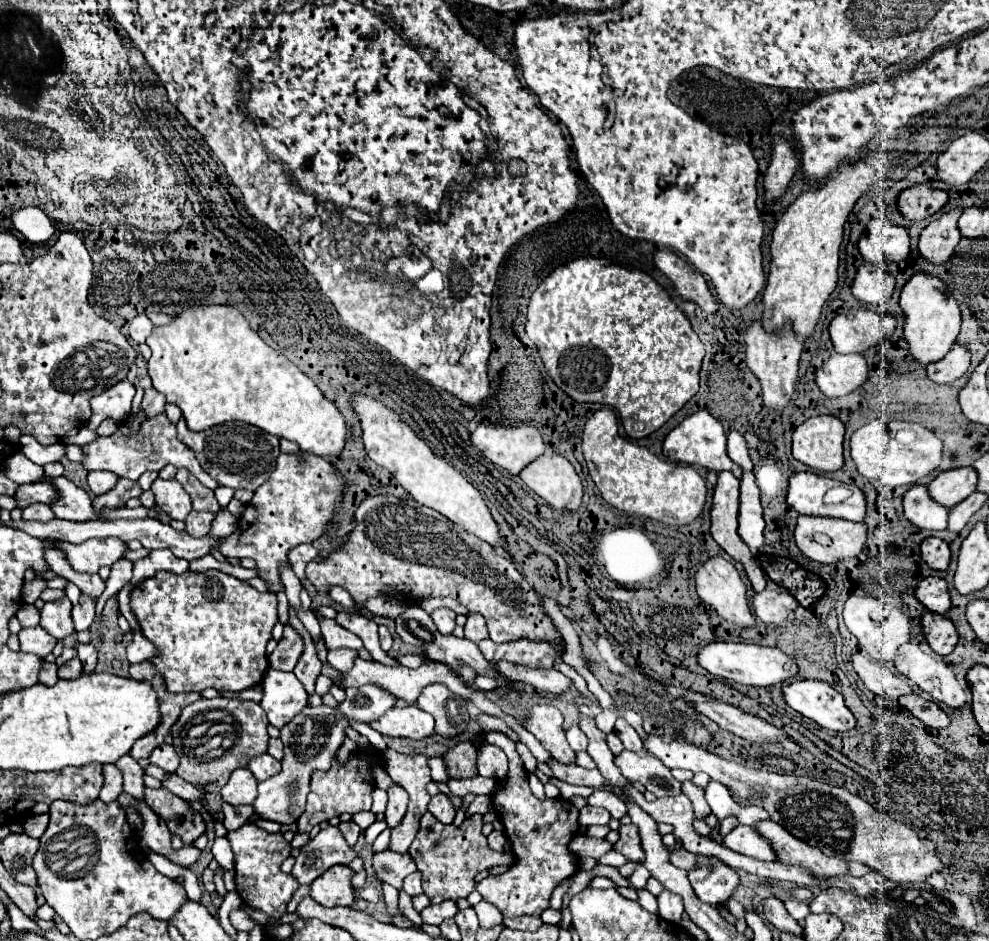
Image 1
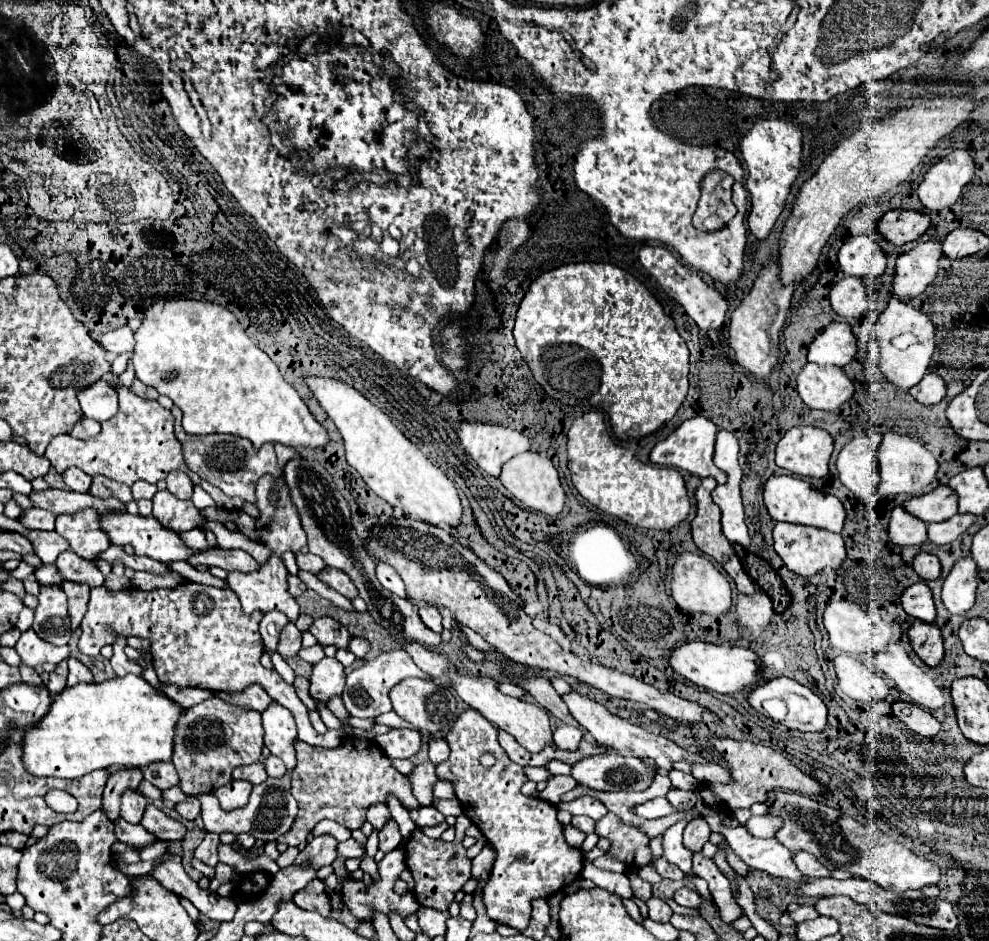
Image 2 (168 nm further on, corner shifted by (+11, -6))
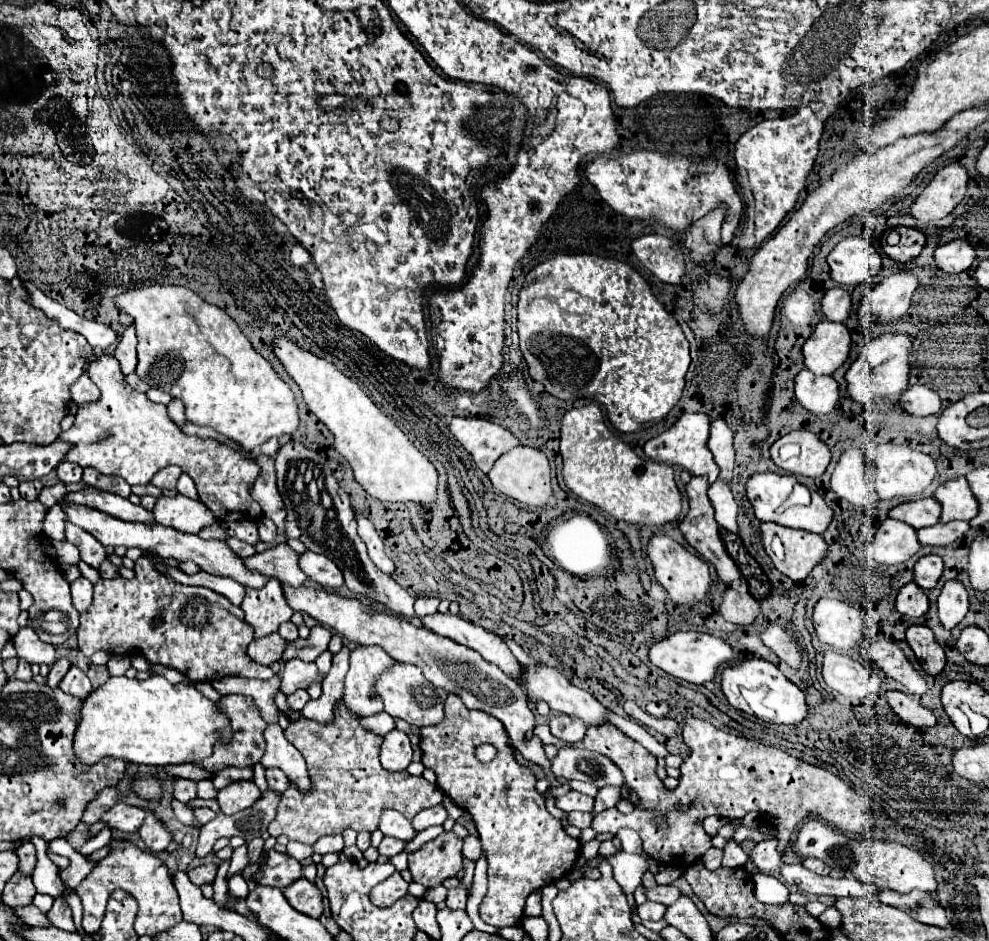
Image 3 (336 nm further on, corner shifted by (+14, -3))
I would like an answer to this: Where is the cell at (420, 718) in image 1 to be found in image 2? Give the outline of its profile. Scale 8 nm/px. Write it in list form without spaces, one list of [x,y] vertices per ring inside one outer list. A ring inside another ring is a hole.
[[[393,728],[389,734],[377,736],[375,742],[389,758],[405,760],[405,758],[411,758],[413,754],[419,752],[421,734],[415,730],[407,730],[407,728],[403,728],[403,730]]]

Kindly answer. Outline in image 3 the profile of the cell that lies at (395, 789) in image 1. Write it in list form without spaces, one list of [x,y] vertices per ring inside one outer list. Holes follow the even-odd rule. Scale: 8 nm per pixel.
[[[384,837],[380,847],[378,847],[378,853],[386,855],[386,857],[392,857],[392,855],[396,855],[400,851],[404,851],[404,843],[398,841],[398,839],[392,839],[392,837]]]

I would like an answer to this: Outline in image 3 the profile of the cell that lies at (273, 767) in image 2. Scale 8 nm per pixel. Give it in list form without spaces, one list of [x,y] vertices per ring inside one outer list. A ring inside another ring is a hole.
[[[266,769],[266,781],[268,781],[268,787],[278,791],[278,793],[284,793],[288,789],[288,781],[286,781],[286,775],[278,769]]]

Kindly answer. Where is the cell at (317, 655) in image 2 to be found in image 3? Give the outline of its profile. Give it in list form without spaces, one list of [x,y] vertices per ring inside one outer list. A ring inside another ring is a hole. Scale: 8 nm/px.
[[[270,633],[270,637],[254,639],[248,647],[248,655],[254,661],[260,661],[264,665],[270,665],[272,661],[278,661],[280,655],[286,651],[288,641],[284,641],[278,633]]]

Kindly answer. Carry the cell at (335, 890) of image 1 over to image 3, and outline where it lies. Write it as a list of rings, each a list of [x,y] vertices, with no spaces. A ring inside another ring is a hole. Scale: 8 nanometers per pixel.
[[[302,877],[302,879],[294,881],[294,885],[288,885],[282,891],[284,891],[284,897],[288,899],[288,903],[296,911],[300,911],[308,917],[316,917],[316,919],[322,915],[322,893],[308,879]]]

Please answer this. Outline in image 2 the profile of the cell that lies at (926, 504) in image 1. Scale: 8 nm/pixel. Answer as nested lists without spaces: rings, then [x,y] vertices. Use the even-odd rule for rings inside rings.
[[[897,506],[891,512],[889,538],[897,546],[919,546],[927,540],[927,524],[909,516],[903,506]]]

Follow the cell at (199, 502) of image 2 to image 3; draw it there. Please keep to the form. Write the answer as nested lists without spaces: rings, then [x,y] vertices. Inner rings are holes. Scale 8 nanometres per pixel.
[[[182,473],[180,475],[180,479],[178,479],[178,493],[182,493],[182,495],[186,495],[186,497],[190,497],[190,499],[198,499],[198,491],[196,491],[196,485],[194,485],[194,481],[186,475],[186,473]]]

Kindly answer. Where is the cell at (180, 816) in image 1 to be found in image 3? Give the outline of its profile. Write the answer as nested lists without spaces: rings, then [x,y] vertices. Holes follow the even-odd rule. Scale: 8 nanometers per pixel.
[[[148,811],[138,835],[142,837],[142,841],[146,843],[148,849],[152,851],[164,851],[170,843],[172,843],[172,833],[164,827],[164,823]]]

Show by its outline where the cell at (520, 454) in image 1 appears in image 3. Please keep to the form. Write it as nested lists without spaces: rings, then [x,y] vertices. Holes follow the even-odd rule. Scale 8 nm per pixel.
[[[454,417],[450,433],[472,455],[476,467],[488,473],[498,457],[514,449],[520,441],[502,425],[482,417]]]

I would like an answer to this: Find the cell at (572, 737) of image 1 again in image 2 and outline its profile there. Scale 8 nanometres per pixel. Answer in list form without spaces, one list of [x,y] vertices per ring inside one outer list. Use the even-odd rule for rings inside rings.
[[[561,724],[553,732],[553,740],[557,742],[557,746],[563,748],[563,750],[569,750],[569,752],[577,750],[581,738],[583,738],[583,730],[577,728],[577,726],[571,726],[571,724]]]

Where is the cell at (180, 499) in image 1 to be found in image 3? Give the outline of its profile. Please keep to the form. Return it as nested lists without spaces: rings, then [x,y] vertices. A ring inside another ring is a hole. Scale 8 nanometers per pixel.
[[[180,493],[174,497],[160,495],[152,513],[156,523],[174,527],[182,533],[198,533],[204,527],[218,523],[214,513],[206,509],[206,505],[200,505],[200,501],[194,501]]]

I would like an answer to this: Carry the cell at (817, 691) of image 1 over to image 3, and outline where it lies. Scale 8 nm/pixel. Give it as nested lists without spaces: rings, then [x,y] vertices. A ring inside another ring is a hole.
[[[762,659],[742,661],[738,665],[726,667],[722,671],[722,691],[732,707],[744,709],[746,713],[752,711],[758,719],[768,723],[800,723],[808,715],[804,691],[786,679],[776,665]],[[738,695],[742,695],[744,701],[738,699]]]

